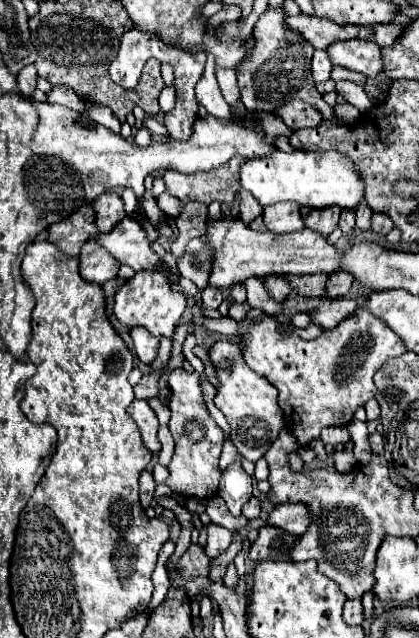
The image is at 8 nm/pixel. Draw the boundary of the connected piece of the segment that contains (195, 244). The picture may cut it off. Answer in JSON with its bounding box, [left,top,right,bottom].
[178,239,210,289]

